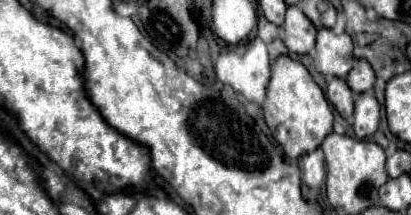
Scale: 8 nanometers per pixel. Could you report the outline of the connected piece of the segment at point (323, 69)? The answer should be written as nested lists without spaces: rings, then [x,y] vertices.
[[[328,27],[318,29],[314,65],[320,73],[346,77],[346,73],[352,69],[352,61],[354,61],[352,37],[348,33],[336,35]]]

